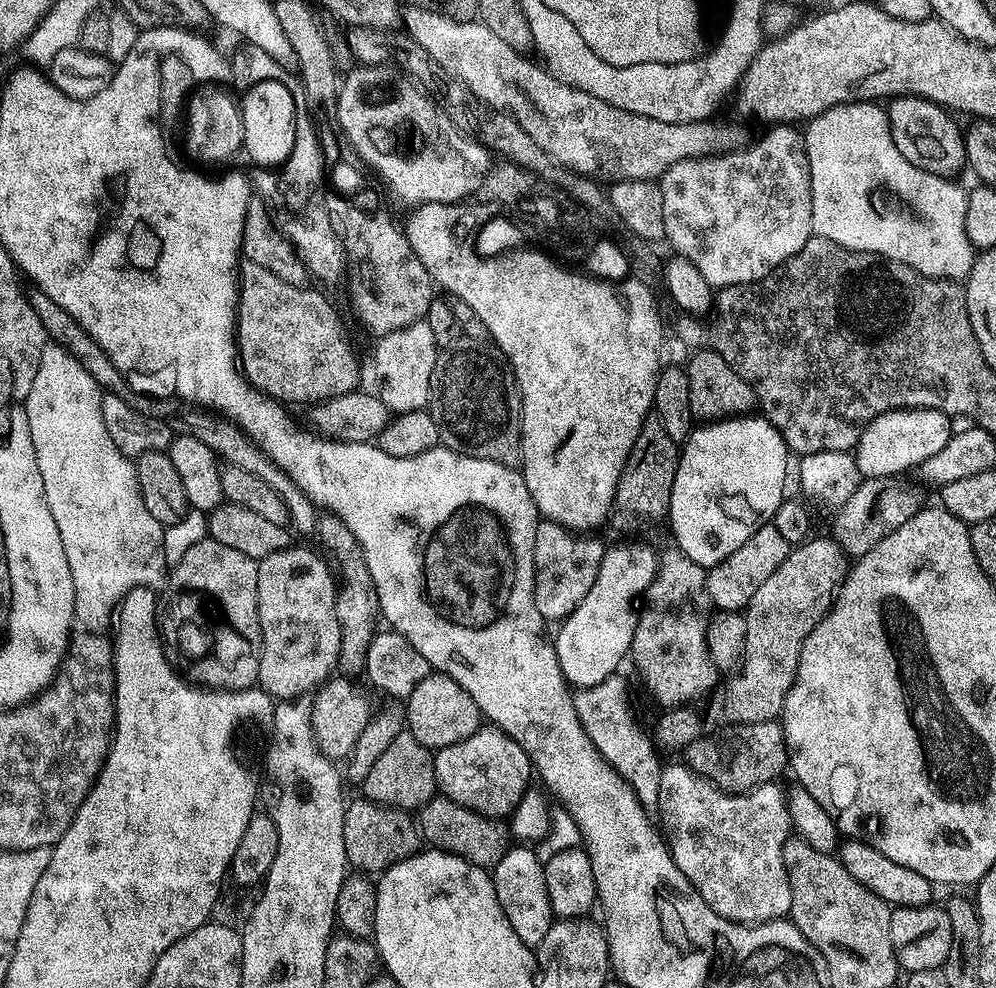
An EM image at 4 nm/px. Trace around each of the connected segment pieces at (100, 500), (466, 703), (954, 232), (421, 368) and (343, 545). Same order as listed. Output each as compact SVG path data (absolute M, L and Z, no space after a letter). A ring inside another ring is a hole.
M50 342L42 350L42 358L38 361L38 374L34 374L34 383L30 385L30 394L22 401L22 415L30 426L30 442L34 442L34 454L38 458L38 474L42 474L42 486L46 490L46 506L50 506L50 514L54 514L54 523L58 526L58 534L62 534L62 546L66 550L66 562L70 562L70 574L74 574L74 610L75 623L83 631L107 633L114 624L114 613L120 600L131 588L163 589L167 585L170 575L170 563L163 553L163 532L165 525L158 522L158 518L150 518L150 510L146 510L146 502L142 502L142 494L136 477L136 465L129 457L114 446L114 438L110 438L110 430L106 430L106 422L102 422L102 389L90 378L86 366L74 358L64 348L63 344Z
M433 671L418 686L414 686L414 694L410 694L406 701L407 731L422 742L422 746L439 750L446 746L454 746L454 742L462 742L470 738L482 727L482 717L474 698L454 682L454 678L445 676L442 672Z
M857 102L854 104L839 104L822 114L818 114L813 120L807 121L803 129L804 145L808 155L808 169L810 170L810 190L812 191L812 231L822 238L830 238L830 242L838 242L838 246L846 246L855 252L873 252L875 256L882 256L885 260L897 260L906 266L910 266L915 272L922 273L932 280L963 281L972 273L972 264L978 255L966 232L966 212L968 192L960 189L955 179L930 174L926 170L918 170L918 166L910 166L898 146L894 146L894 138L888 129L888 118L885 109L876 102Z
M427 319L414 322L402 330L387 332L375 341L376 354L372 358L372 368L380 383L378 395L389 413L418 412L428 407L430 394L430 374L434 374L438 349L434 333L430 331Z
M331 512L321 513L317 517L317 538L319 537L331 552L337 556L344 574L342 587L336 595L336 613L340 623L340 662L339 667L348 672L363 673L366 654L373 636L378 631L376 620L381 619L378 590L374 586L374 578L370 578L370 570L362 554L361 544L350 531L346 522Z

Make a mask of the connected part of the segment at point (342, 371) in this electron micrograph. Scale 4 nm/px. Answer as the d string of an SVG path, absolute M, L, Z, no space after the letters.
M241 259L238 264L238 295L236 298L236 355L238 367L252 387L285 405L319 404L342 394L350 394L361 387L360 370L356 358L344 338L340 318L332 304L312 286L299 288L282 282L278 274L270 274L258 262Z

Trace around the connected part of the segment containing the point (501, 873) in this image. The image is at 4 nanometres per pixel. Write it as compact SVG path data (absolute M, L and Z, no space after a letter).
M512 846L502 858L502 862L498 862L496 867L491 869L490 875L492 888L498 894L498 906L502 906L506 922L514 926L514 934L518 934L518 938L522 938L526 945L539 946L554 922L550 894L546 890L544 861L531 847Z

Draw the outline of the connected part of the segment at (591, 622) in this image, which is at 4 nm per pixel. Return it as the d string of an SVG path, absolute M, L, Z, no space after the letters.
M620 542L613 547L611 545L605 549L604 556L602 558L602 564L599 566L598 576L595 578L594 584L590 588L590 593L586 594L586 598L582 600L577 610L574 610L571 615L569 615L567 619L565 619L559 625L560 630L557 636L554 636L555 652L558 654L559 668L562 670L566 682L568 682L571 687L580 690L584 688L590 688L600 684L600 682L604 681L606 678L617 673L617 670L619 669L617 667L619 666L620 662L623 660L623 658L625 660L631 651L634 630L637 628L637 622L639 620L639 613L636 607L638 599L643 595L643 592L648 588L649 584L652 583L652 581L655 579L658 566L659 555L657 552L654 552L652 547L642 542Z

